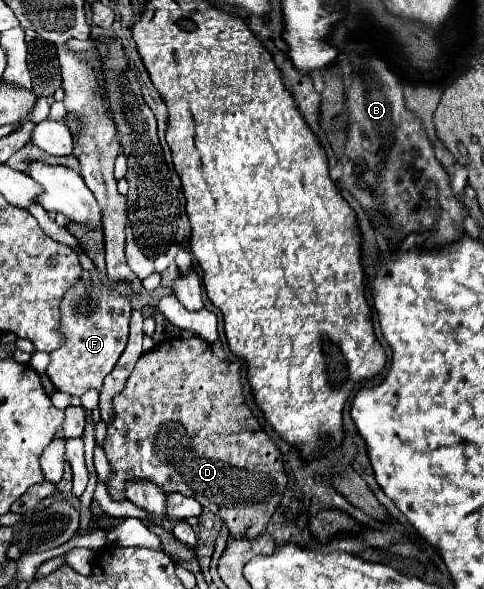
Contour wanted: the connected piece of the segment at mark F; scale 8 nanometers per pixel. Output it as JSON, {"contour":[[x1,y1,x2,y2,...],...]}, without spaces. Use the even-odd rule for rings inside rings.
{"contour":[[83,279,69,289,63,297,61,329,65,343,51,353,51,363,47,369,53,385,69,395,81,397,89,389,101,391,103,379,111,373,117,359,121,357,127,335,129,335,129,317,131,317,129,299,121,297,115,289,101,287,99,283,87,285]]}

